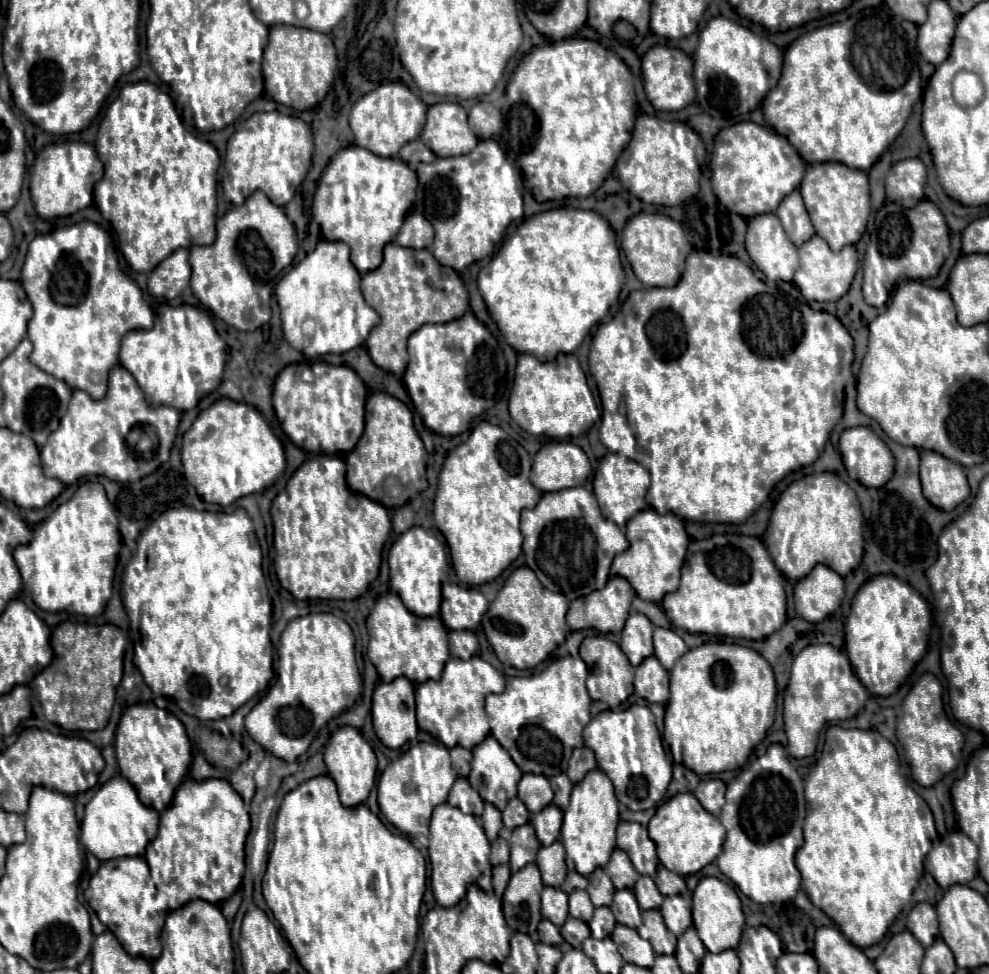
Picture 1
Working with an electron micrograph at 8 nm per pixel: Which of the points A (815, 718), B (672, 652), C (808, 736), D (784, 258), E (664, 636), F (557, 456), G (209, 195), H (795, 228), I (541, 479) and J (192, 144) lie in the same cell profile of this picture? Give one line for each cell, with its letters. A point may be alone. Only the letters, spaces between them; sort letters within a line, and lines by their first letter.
A C
B E
D
F I
G J
H

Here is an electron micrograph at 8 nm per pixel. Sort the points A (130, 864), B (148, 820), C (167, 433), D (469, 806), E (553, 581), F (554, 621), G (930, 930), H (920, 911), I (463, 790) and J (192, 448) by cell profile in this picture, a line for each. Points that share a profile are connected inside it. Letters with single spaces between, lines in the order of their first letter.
A
B
C
D I
E
F
G H
J

